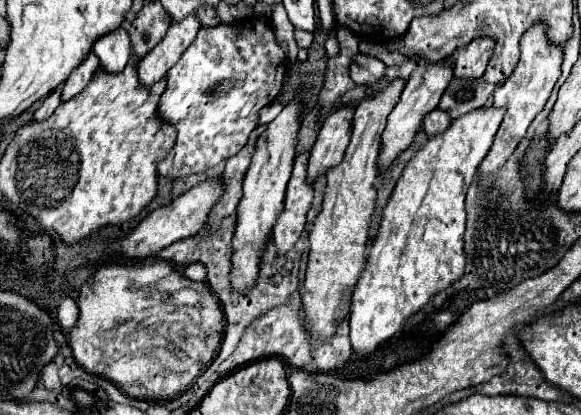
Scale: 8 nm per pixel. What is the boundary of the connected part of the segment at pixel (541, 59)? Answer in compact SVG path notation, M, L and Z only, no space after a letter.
M545 21L533 23L533 27L529 31L525 31L525 35L521 37L521 59L519 59L517 67L505 79L505 83L499 89L495 89L495 93L493 93L495 103L505 105L507 113L505 113L505 119L501 121L501 127L493 139L489 153L485 155L485 159L481 163L481 171L485 175L497 171L511 157L511 153L515 151L519 141L525 137L529 123L545 107L545 103L553 91L553 85L557 83L557 79L561 75L561 63L563 63L563 47L549 43L547 23Z

